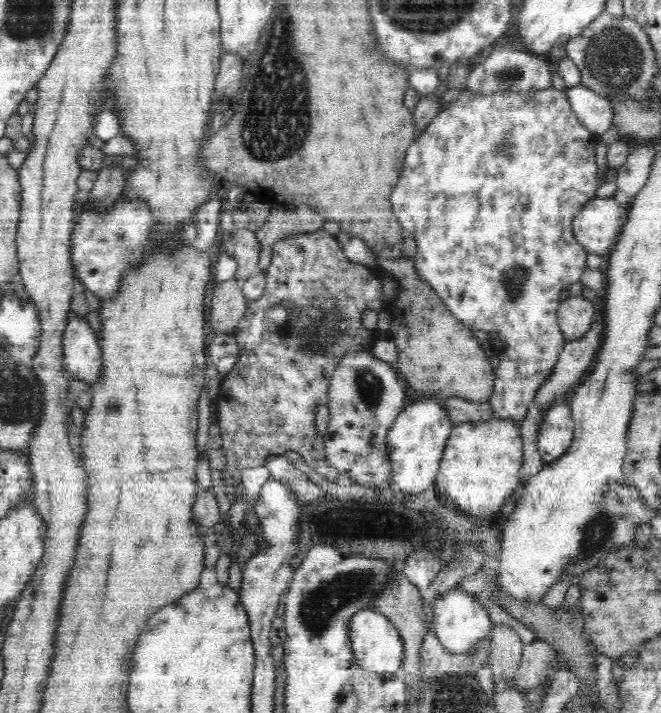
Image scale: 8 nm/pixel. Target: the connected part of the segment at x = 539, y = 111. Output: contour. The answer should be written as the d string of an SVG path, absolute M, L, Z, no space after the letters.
M552 86L545 90L522 93L497 93L484 95L464 90L456 101L445 104L432 122L421 132L420 138L408 148L406 166L400 174L398 184L392 190L392 210L398 216L399 223L406 232L412 232L417 252L412 258L416 273L438 296L450 313L473 331L484 331L490 336L491 346L500 358L500 366L495 369L494 390L488 402L492 405L494 416L501 419L524 422L524 415L536 396L539 386L553 373L558 358L567 340L558 325L558 309L568 289L574 282L581 280L586 266L586 249L575 239L573 218L582 207L596 197L599 187L596 178L596 136L579 121L572 112L567 90L558 91Z

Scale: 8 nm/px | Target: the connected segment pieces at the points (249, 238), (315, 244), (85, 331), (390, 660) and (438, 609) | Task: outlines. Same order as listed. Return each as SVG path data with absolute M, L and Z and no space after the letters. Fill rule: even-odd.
M236 229L232 232L230 242L222 244L222 252L231 256L238 263L235 279L243 282L253 276L257 270L260 256L260 243L255 232Z
M322 229L313 233L304 233L283 238L274 244L273 251L271 252L271 263L265 274L265 279L267 281L265 294L255 302L248 303L247 312L233 332L239 347L239 358L235 368L232 369L232 372L222 380L219 393L214 400L214 403L216 404L215 412L217 413L217 424L219 425L223 442L223 453L226 457L226 464L221 471L221 478L224 480L224 484L229 484L231 479L236 481L235 479L239 472L246 470L247 468L262 466L266 457L272 455L284 455L289 450L297 452L299 456L301 456L300 458L302 458L312 470L320 473L321 476L326 478L326 480L329 480L330 482L342 480L339 472L334 467L330 466L326 460L323 447L323 436L320 435L317 440L317 408L321 404L324 404L324 402L327 402L327 392L331 383L332 375L334 374L334 370L336 370L340 365L340 362L344 359L344 356L353 353L368 353L373 348L372 340L375 332L364 328L361 321L363 315L367 313L367 310L380 311L383 309L384 298L382 295L382 284L378 271L379 269L377 268L368 268L364 265L352 262L346 257L346 255L344 255L336 236L330 235ZM285 301L290 301L290 303L292 303L292 307L294 307L294 319L288 326L281 329L283 333L269 333L267 325L267 310L280 307Z
M69 319L62 346L66 372L91 387L96 384L103 369L102 354L98 337L86 319Z
M364 608L352 616L349 622L349 635L356 662L367 671L393 679L401 675L404 647L400 631L394 623L374 608Z
M454 587L429 604L432 608L431 630L436 633L436 637L446 650L454 654L462 654L468 652L476 644L488 642L494 624L490 621L490 614L484 605L480 604L476 595Z

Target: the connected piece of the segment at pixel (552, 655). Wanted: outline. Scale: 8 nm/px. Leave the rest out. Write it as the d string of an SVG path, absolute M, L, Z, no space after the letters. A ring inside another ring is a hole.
M540 638L524 643L522 662L508 683L520 691L542 685L542 682L546 682L546 674L552 672L552 664L557 665L559 660L552 645Z

